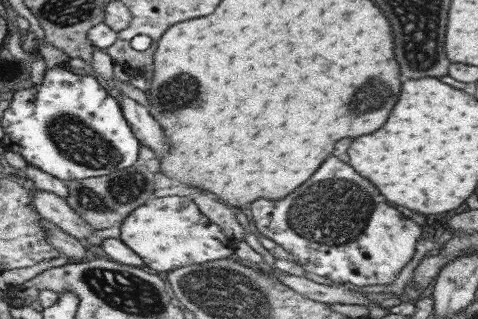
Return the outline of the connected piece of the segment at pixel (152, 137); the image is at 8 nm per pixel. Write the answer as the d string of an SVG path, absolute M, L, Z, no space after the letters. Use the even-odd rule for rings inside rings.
M125 96L116 100L119 103L119 109L123 112L123 118L138 142L150 148L155 154L161 155L161 152L165 152L167 150L165 140L161 136L159 125L149 116L148 108L139 106L137 102Z

